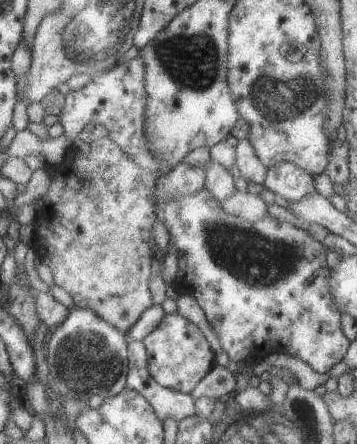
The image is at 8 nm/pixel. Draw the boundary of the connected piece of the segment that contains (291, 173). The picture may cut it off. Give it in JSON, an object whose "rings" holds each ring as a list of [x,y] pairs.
{"rings":[[[284,161],[268,168],[264,188],[287,201],[299,201],[316,192],[315,178],[294,163]]]}

